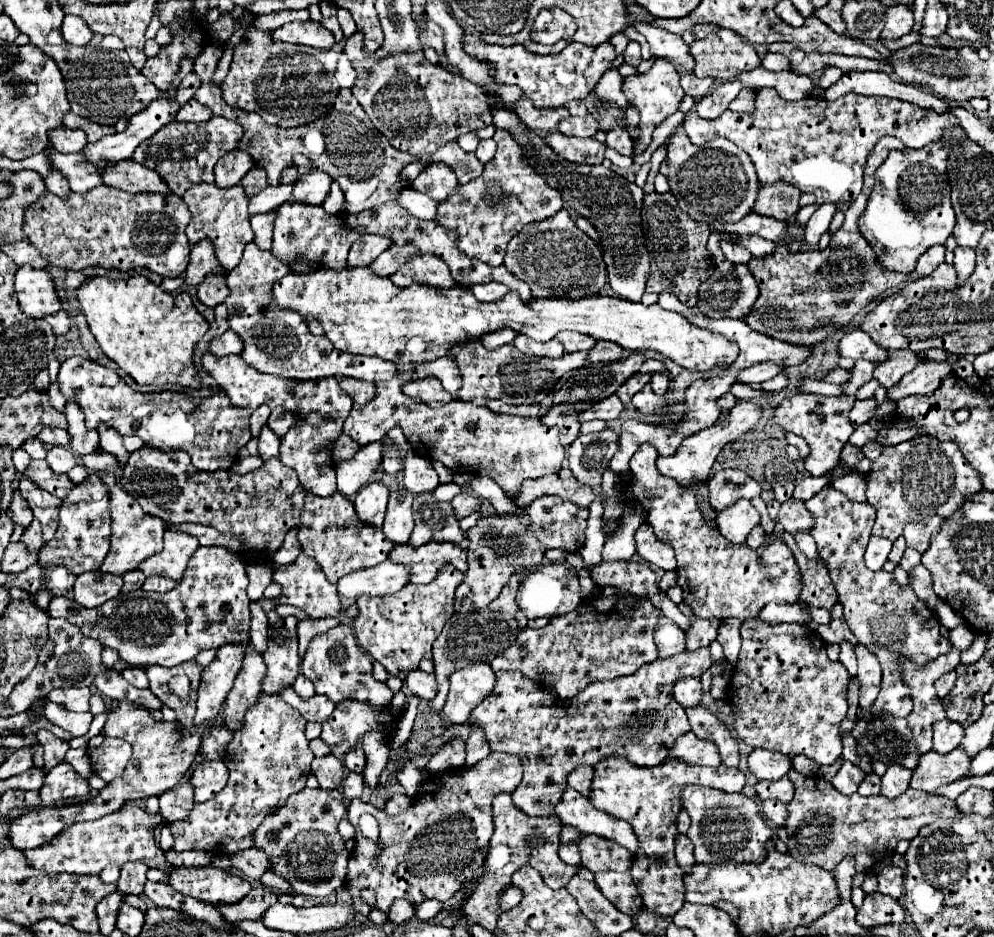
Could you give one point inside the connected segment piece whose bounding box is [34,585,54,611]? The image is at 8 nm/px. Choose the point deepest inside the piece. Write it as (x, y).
(42, 598)

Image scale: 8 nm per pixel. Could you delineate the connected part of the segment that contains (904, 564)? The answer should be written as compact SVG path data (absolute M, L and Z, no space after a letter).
M906 549L904 551L904 557L902 557L902 561L900 561L900 567L904 569L904 571L910 571L912 567L916 567L920 563L920 553L916 551L916 549Z

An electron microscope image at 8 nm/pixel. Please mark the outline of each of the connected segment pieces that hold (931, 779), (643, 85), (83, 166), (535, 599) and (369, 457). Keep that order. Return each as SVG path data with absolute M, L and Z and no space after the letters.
M958 747L956 751L946 753L946 755L930 751L926 755L920 755L918 767L912 771L910 787L932 793L940 785L946 785L946 783L972 775L970 763L972 763L972 757L964 755L962 747Z
M656 59L652 69L644 75L630 75L624 79L624 85L622 85L630 105L636 105L642 113L642 123L640 123L640 131L642 131L642 137L638 139L638 145L634 149L634 153L640 153L646 149L646 145L650 143L650 137L652 137L652 131L672 113L678 111L678 105L680 105L680 99L684 97L684 91L680 87L680 73L676 71L676 67L666 61L666 59Z
M50 151L50 165L52 169L60 171L68 179L68 187L76 193L86 193L96 185L102 185L102 175L88 159L80 159L80 153L56 153Z
M562 563L540 565L536 571L528 573L524 577L524 581L520 583L518 597L516 597L516 603L526 613L528 619L538 619L538 617L552 619L552 617L556 617L560 613L574 611L580 601L582 601L582 595L580 595L578 577L574 573L574 569L570 569L570 567L562 565Z
M376 441L376 443L360 447L360 451L352 459L340 461L336 465L338 491L342 495L350 497L358 489L362 489L368 483L368 479L372 477L374 469L380 465L382 451L384 451L384 445L380 441Z

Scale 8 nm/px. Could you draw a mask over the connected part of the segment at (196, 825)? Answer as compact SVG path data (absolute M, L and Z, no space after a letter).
M262 693L258 705L248 709L244 727L236 731L236 735L228 743L226 753L222 757L222 761L230 773L226 787L214 799L196 803L186 819L170 823L170 831L174 835L172 849L178 853L190 849L190 851L212 851L216 855L232 855L234 851L254 847L254 843L250 839L252 831L256 831L256 827L264 821L266 815L272 815L272 811L276 811L276 807L284 805L292 793L302 791L308 775L311 774L311 762L315 756L305 735L306 723L308 721L302 717L300 711L296 711L292 705L284 703L280 699L280 695Z

